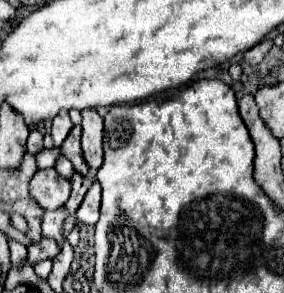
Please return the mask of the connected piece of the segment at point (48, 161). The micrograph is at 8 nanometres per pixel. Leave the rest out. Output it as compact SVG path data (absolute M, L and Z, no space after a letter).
M54 148L54 150L42 150L40 154L36 154L38 166L40 166L40 168L54 168L54 164L56 164L56 160L58 160L58 154L60 154L58 148Z

